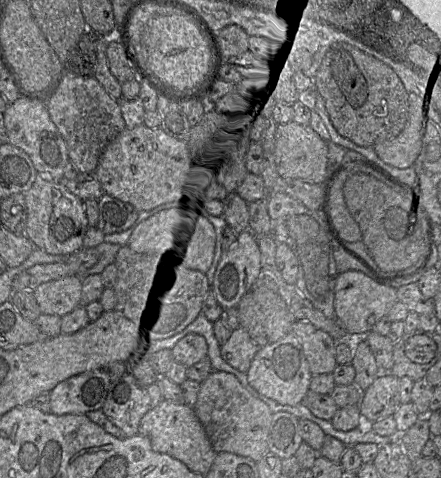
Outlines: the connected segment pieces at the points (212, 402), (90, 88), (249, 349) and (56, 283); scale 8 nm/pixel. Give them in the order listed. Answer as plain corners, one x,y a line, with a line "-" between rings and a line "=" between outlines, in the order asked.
212,369
200,383
193,409
216,453
230,452
258,462
268,451
272,411
229,372
=
65,74
59,87
44,103
66,143
69,160
80,173
95,172
105,148
126,128
119,100
114,99
94,76
=
240,326
231,328
226,337
219,340
221,357
231,366
243,372
247,372
251,360
260,347
=
69,275
40,284
34,295
41,314
60,317
82,304
82,277

